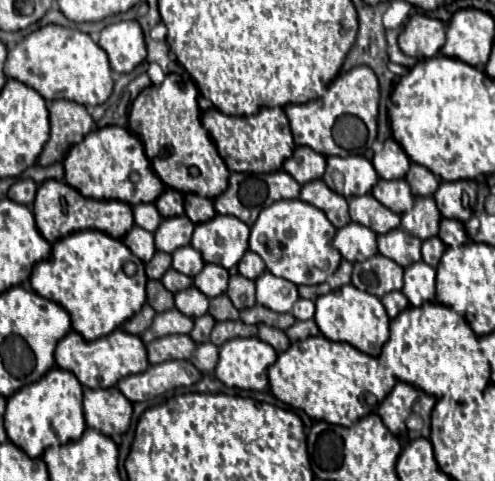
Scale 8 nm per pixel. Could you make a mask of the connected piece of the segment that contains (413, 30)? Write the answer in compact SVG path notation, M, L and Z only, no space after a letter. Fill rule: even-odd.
M414 14L398 36L398 46L406 56L432 58L440 52L446 38L446 26L438 18Z

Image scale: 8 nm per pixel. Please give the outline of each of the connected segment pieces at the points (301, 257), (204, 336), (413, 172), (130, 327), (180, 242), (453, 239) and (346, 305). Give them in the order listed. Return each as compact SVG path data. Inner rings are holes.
M280 200L264 208L250 230L250 250L256 252L266 268L292 284L322 284L340 266L340 252L332 246L336 228L326 214L302 200Z
M206 314L206 316L200 316L194 320L194 330L190 332L190 338L196 342L196 344L202 344L202 342L208 342L210 340L210 332L212 332L212 326L216 324L216 320Z
M420 164L410 166L410 172L406 174L406 182L410 184L414 196L432 196L440 184L440 180Z
M144 304L142 306L142 310L136 314L136 316L132 316L122 328L126 330L126 332L130 332L130 334L136 334L136 336L140 336L150 324L152 324L152 320L154 320L154 310L148 306L148 304Z
M174 216L170 220L162 220L158 230L154 232L156 248L160 252L172 254L176 248L190 244L192 230L194 230L194 224L186 220L186 216Z
M442 218L438 238L446 246L458 246L458 244L464 244L468 240L466 230L464 230L464 224L460 220L446 220L446 218Z
M352 284L342 286L338 290L332 290L324 296L320 296L316 300L316 314L314 320L320 328L320 332L330 338L330 340L338 340L338 342L348 342L354 348L370 354L370 356L378 356L382 350L382 344L388 340L388 324L390 318L380 302L380 298L362 292L358 288L354 288Z

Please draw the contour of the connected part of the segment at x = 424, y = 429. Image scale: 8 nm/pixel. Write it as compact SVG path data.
M398 382L376 412L398 442L406 446L416 438L430 436L430 412L434 404L434 396L426 396L426 392Z

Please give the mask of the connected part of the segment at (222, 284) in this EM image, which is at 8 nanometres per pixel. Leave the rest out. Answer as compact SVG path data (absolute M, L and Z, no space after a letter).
M206 264L202 272L194 278L194 286L208 298L220 296L228 288L228 270L218 264Z

